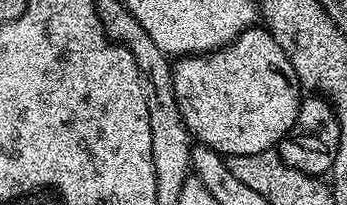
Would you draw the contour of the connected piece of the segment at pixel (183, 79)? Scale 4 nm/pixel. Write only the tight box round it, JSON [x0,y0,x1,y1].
[170,24,303,156]

